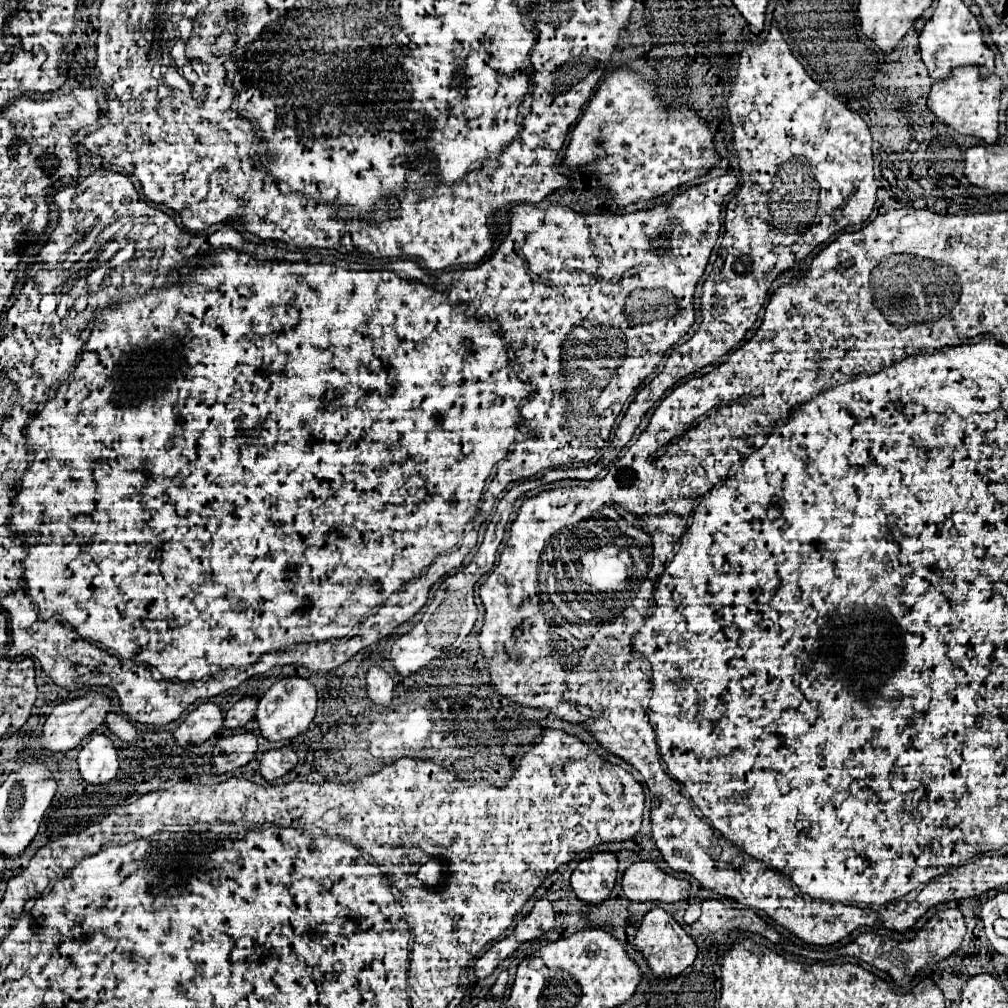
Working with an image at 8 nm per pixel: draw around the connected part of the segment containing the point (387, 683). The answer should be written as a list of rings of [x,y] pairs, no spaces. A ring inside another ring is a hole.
[[[372,665],[366,673],[366,681],[368,681],[368,697],[378,703],[378,705],[388,705],[392,699],[392,677],[380,667],[380,665]]]

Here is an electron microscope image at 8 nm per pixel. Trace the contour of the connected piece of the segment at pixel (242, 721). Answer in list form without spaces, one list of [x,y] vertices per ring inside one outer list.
[[[244,697],[240,699],[238,703],[232,705],[230,711],[226,711],[224,715],[224,725],[230,727],[230,729],[236,729],[236,727],[244,727],[256,713],[256,699],[254,697]]]

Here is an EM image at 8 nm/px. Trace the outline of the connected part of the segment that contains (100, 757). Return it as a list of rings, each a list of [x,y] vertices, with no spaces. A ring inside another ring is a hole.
[[[92,733],[78,753],[78,769],[88,783],[106,783],[118,773],[118,749],[104,733]]]

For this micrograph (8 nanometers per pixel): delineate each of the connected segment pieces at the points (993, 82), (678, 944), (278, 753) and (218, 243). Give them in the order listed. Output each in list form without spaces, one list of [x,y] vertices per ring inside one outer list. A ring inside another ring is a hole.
[[[960,65],[950,71],[950,77],[930,87],[928,107],[940,121],[944,121],[958,133],[970,133],[978,139],[984,139],[986,143],[996,143],[1000,93],[1002,93],[1002,79],[998,75],[982,77],[978,65]]]
[[[654,907],[644,915],[634,939],[634,947],[644,953],[650,969],[658,977],[676,977],[678,973],[682,973],[686,967],[694,963],[696,951],[698,951],[694,939],[684,931],[684,927],[668,911],[660,907]]]
[[[288,747],[272,749],[260,755],[260,773],[266,781],[274,781],[296,765],[296,753]]]
[[[227,223],[222,229],[207,237],[207,241],[210,243],[207,246],[212,249],[240,249],[242,245],[239,245],[239,240],[241,239],[241,233]]]

